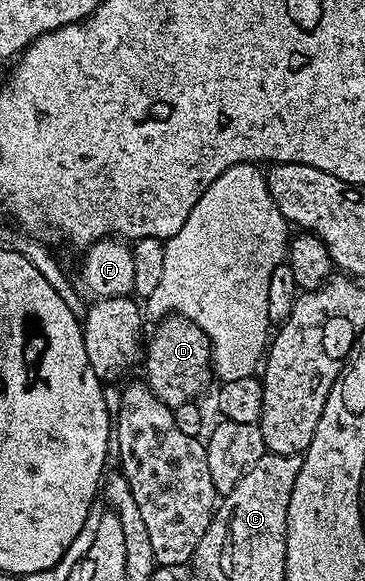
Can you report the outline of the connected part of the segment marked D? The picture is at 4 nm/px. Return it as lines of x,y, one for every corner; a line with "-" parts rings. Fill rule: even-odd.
180,315
166,316
154,330
154,337
151,340
149,337
144,348
145,383
150,385
152,394
156,394
156,398
169,408
189,404
212,381
211,342
204,330

